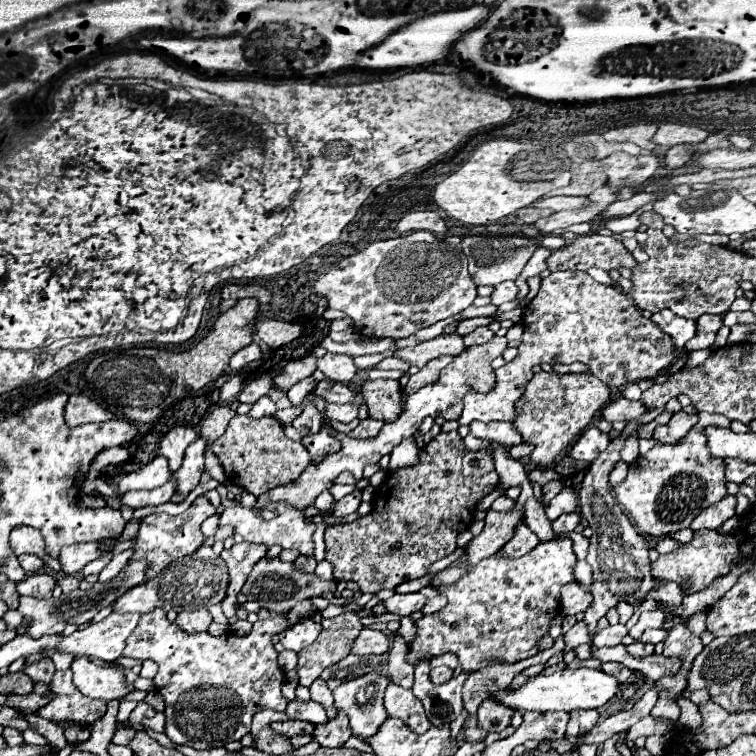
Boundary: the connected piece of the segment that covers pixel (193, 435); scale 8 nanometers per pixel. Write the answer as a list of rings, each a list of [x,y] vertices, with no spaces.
[[[186,425],[174,427],[164,435],[164,439],[160,443],[160,455],[164,455],[168,459],[170,471],[176,471],[182,465],[182,457],[184,457],[186,447],[190,443],[194,443],[196,439],[198,439],[198,433]]]

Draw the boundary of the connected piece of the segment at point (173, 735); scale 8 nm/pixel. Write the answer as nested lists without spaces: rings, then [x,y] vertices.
[[[154,609],[140,629],[130,635],[124,655],[128,655],[128,649],[132,657],[136,659],[152,659],[158,663],[156,673],[156,689],[164,697],[166,709],[166,735],[172,743],[188,745],[194,749],[210,749],[210,747],[224,747],[230,741],[240,741],[250,731],[252,715],[262,709],[274,709],[274,711],[286,711],[288,701],[282,695],[282,683],[284,683],[284,671],[278,667],[278,653],[274,651],[272,637],[280,631],[290,627],[286,613],[276,613],[272,609],[260,609],[258,621],[252,625],[252,631],[244,637],[236,633],[224,633],[220,637],[214,637],[210,633],[182,633],[182,629],[176,623],[170,623],[166,619],[166,613],[162,609]]]

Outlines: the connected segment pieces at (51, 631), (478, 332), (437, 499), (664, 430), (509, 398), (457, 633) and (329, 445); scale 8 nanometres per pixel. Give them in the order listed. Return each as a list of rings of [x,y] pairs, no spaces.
[[[130,561],[118,577],[114,577],[112,581],[108,583],[94,583],[88,591],[82,591],[82,589],[76,589],[72,593],[62,593],[58,599],[50,597],[50,599],[34,599],[34,597],[20,597],[22,603],[18,605],[18,611],[24,615],[24,623],[20,625],[22,633],[32,637],[32,639],[38,639],[42,635],[58,635],[64,631],[64,627],[68,623],[74,623],[74,625],[84,625],[88,623],[100,609],[112,605],[122,593],[126,593],[130,587],[136,587],[140,583],[144,583],[144,567],[146,567],[146,561]]]
[[[478,327],[478,329],[474,329],[470,335],[466,335],[464,341],[466,341],[468,345],[482,345],[482,343],[488,343],[492,337],[494,337],[494,333],[492,333],[488,327]]]
[[[456,431],[436,435],[420,449],[420,461],[410,467],[402,467],[388,473],[382,489],[388,491],[388,501],[376,501],[374,509],[358,517],[352,523],[338,523],[326,527],[326,561],[334,565],[336,581],[356,581],[364,593],[376,593],[380,589],[394,589],[396,585],[424,577],[432,563],[448,557],[458,549],[458,535],[474,521],[478,501],[484,499],[500,483],[500,475],[494,469],[490,448],[476,452],[466,451],[462,437]]]
[[[678,411],[670,417],[670,421],[666,425],[658,425],[654,429],[654,437],[656,437],[656,441],[672,443],[672,441],[678,441],[680,437],[684,437],[696,423],[698,423],[698,415],[688,415],[684,411]]]
[[[554,271],[542,279],[538,295],[524,309],[522,347],[514,361],[496,369],[496,385],[488,393],[468,389],[464,409],[458,417],[460,425],[470,421],[512,421],[516,417],[514,403],[523,395],[526,383],[533,377],[532,367],[542,363],[586,363],[592,375],[610,389],[652,379],[678,359],[678,349],[654,321],[640,315],[628,295],[620,287],[606,287],[584,271]]]
[[[558,537],[552,541],[538,543],[530,553],[518,559],[504,559],[500,555],[482,559],[478,565],[470,565],[468,573],[458,579],[454,585],[440,585],[438,591],[448,599],[448,605],[430,615],[422,615],[418,625],[418,635],[410,645],[412,657],[408,661],[416,665],[418,659],[436,657],[442,653],[454,653],[460,659],[462,669],[476,671],[484,663],[484,659],[502,659],[506,663],[514,663],[538,653],[538,643],[550,631],[552,619],[560,611],[560,589],[568,583],[574,583],[574,565],[576,555],[572,549],[572,541],[568,537]]]
[[[322,425],[322,429],[318,433],[312,433],[312,435],[306,435],[302,439],[302,445],[308,449],[310,453],[310,459],[312,461],[318,461],[324,457],[324,453],[332,453],[332,451],[338,451],[340,449],[340,439],[338,437],[330,437],[330,433],[334,433],[336,429],[332,425]]]

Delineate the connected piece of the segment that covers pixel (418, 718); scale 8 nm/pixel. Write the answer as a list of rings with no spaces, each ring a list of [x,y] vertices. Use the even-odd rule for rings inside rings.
[[[394,683],[386,687],[384,707],[390,717],[400,717],[414,733],[426,733],[430,729],[430,721],[420,705],[420,699],[414,697],[410,689],[402,689]]]

